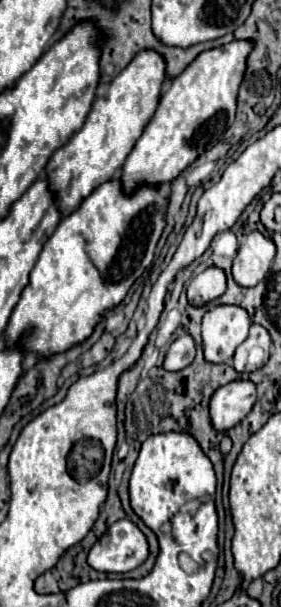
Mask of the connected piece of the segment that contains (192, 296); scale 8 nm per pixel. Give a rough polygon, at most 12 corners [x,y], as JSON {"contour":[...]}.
{"contour":[[209,266],[191,280],[187,298],[205,306],[227,290],[223,268]]}

